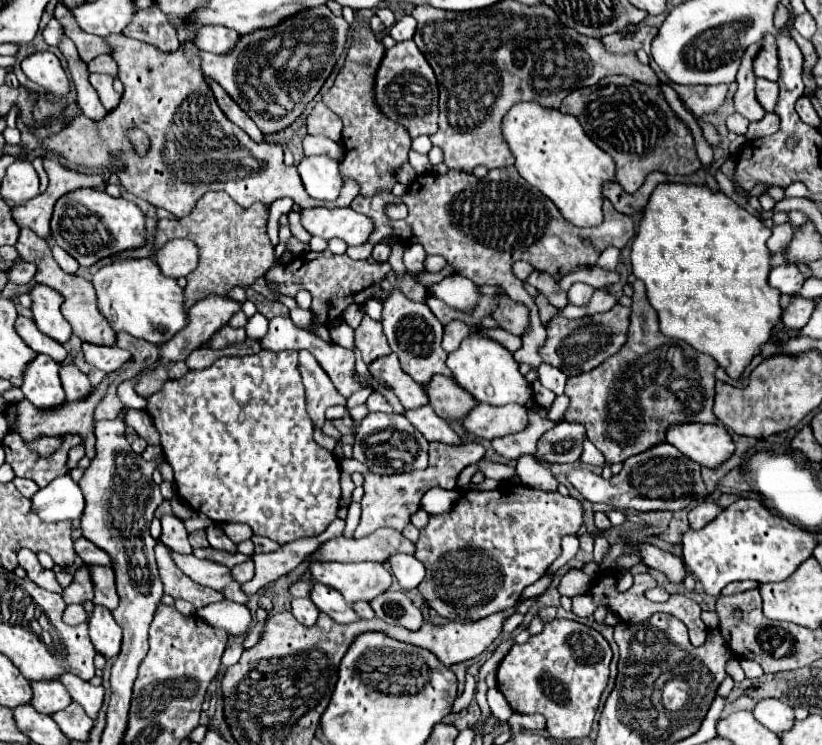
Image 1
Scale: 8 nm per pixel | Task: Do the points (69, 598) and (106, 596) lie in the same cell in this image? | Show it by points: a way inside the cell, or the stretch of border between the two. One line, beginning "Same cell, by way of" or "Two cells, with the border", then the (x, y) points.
Two cells, with the border (89, 565), (88, 570), (90, 573), (90, 578), (92, 584), (94, 584), (94, 600), (92, 601)

